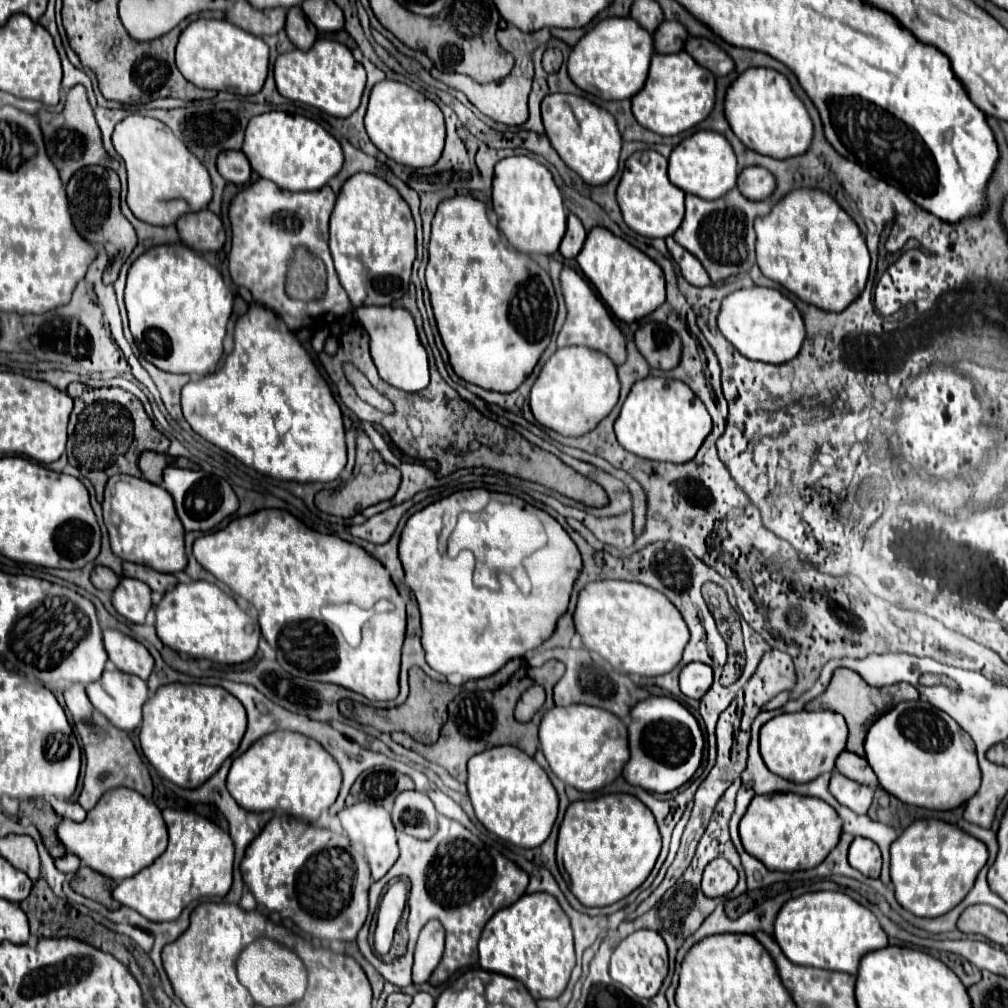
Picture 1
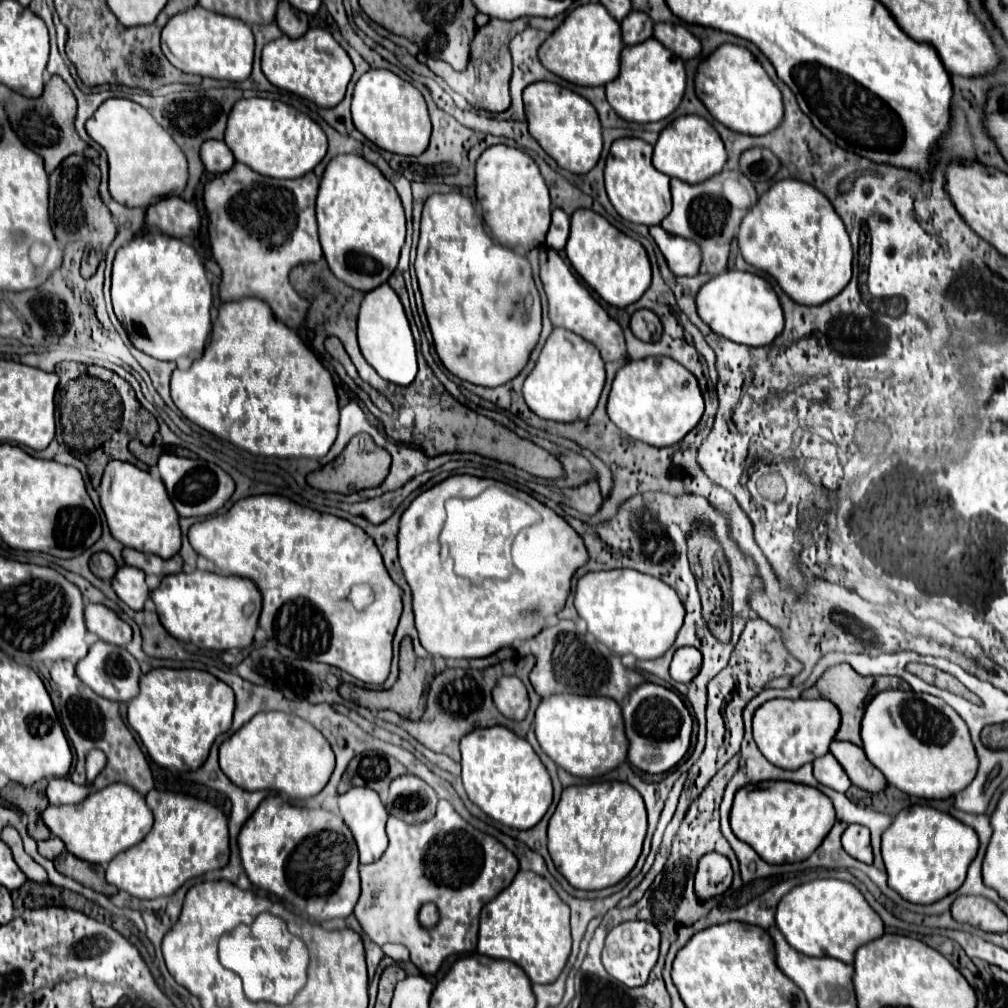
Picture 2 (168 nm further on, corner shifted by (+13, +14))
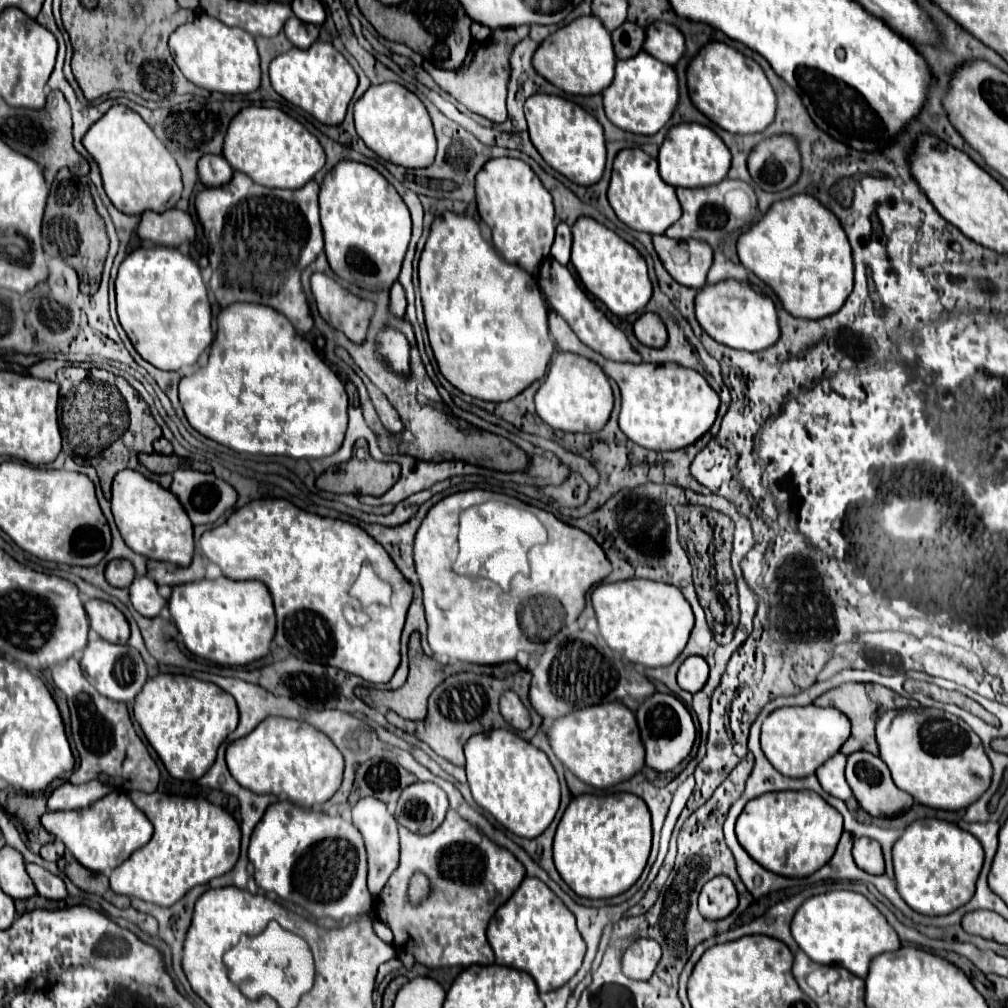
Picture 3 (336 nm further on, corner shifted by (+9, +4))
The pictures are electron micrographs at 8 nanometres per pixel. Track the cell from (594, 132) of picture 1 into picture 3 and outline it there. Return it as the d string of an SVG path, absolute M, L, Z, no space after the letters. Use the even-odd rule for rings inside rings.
M532 95L524 105L530 139L542 159L576 185L594 185L602 179L606 163L606 141L602 125L580 105L558 95Z

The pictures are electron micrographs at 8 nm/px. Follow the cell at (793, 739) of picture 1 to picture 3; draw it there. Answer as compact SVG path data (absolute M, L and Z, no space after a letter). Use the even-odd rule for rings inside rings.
M782 707L766 717L762 725L762 751L768 761L786 777L808 777L824 761L840 751L850 737L850 721L836 707Z

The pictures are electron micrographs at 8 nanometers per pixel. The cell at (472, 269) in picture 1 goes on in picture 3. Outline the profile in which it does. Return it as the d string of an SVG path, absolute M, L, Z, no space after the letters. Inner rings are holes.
M444 213L434 219L430 237L418 263L420 295L426 315L426 329L440 373L462 393L482 401L510 401L534 381L542 379L556 345L548 333L548 311L532 275L502 261L482 239L474 219Z

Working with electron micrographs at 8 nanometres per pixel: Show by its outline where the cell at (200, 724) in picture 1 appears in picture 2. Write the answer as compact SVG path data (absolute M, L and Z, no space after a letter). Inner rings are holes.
M152 669L140 677L140 693L128 703L128 725L138 733L150 759L160 767L178 771L196 771L208 757L218 735L230 729L234 713L234 693L224 681L198 669Z

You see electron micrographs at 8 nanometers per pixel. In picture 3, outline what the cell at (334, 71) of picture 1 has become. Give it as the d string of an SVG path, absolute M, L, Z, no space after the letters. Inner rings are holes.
M316 41L310 49L290 49L270 63L270 81L278 95L304 109L324 125L340 125L346 117L348 103L358 87L352 65L330 43Z

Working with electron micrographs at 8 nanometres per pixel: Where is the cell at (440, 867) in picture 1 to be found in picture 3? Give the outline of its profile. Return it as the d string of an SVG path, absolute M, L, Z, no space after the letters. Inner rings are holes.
M448 811L444 823L428 833L428 835L416 835L408 831L404 825L398 825L400 841L400 865L384 885L382 893L376 897L376 907L380 919L394 931L394 947L398 949L410 949L414 959L426 967L470 967L470 965L492 965L494 963L494 951L486 939L486 927L504 901L518 889L520 881L524 879L526 871L524 865L504 847L492 843L478 827L462 819L456 811ZM422 871L428 875L432 883L432 895L420 905L412 907L406 899L406 887L412 877L412 873Z

